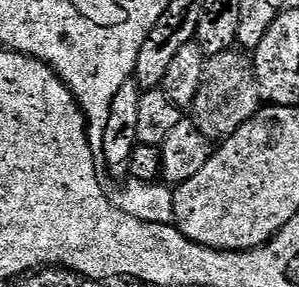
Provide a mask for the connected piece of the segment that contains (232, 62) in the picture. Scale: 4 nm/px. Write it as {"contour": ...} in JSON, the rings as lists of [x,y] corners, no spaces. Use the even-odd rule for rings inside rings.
{"contour":[[[242,50],[221,52],[207,59],[202,85],[194,99],[193,123],[200,129],[203,137],[218,142],[240,130],[259,111],[262,103],[253,59]]]}

